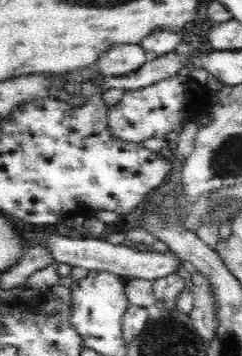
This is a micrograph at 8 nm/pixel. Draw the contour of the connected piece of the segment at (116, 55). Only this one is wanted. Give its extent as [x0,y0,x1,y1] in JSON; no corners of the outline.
[97,45,150,78]

